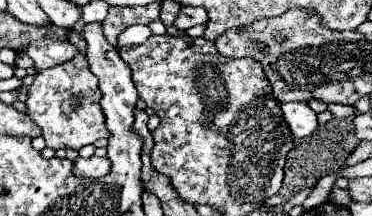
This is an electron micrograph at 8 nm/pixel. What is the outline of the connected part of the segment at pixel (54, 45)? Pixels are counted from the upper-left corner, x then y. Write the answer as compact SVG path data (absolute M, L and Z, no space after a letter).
M45 38L45 40L29 44L23 52L33 58L35 70L45 70L45 68L53 68L57 64L71 60L75 56L77 48L73 44L67 44L67 42Z

